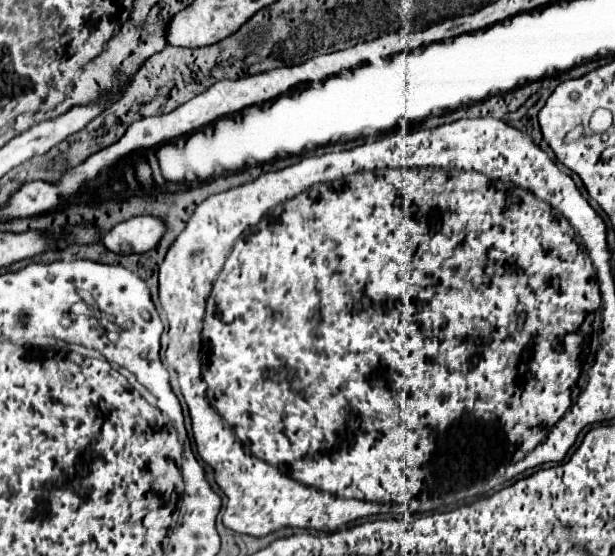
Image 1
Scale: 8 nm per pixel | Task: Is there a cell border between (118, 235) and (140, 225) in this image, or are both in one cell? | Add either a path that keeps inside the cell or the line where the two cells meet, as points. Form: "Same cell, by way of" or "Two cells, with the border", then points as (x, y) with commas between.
Same cell, by way of (129, 234)

